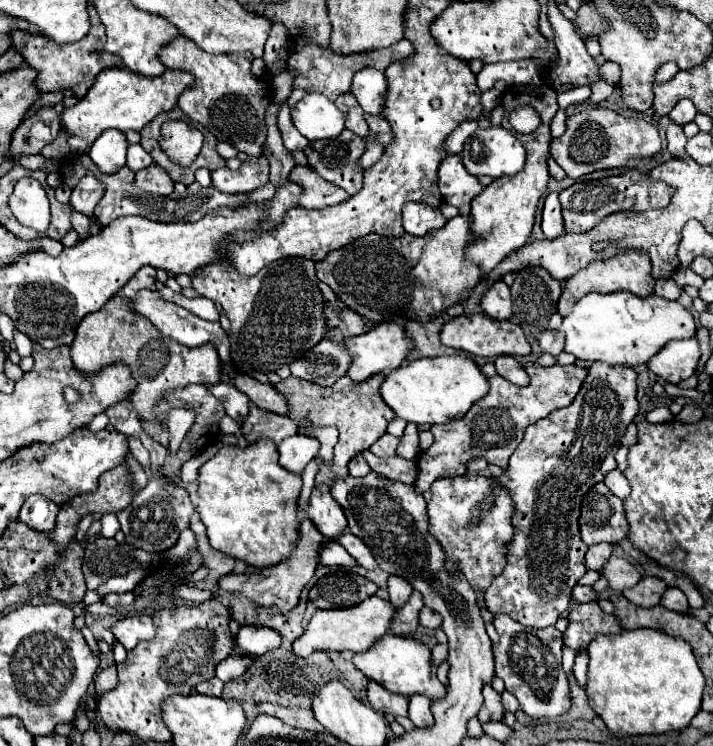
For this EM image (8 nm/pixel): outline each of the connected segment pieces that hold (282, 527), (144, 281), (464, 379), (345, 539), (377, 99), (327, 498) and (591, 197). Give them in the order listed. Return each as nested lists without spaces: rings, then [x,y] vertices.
[[[258,438],[246,448],[222,446],[198,474],[196,504],[210,546],[236,560],[244,560],[252,568],[276,566],[288,560],[300,540],[296,516],[300,490],[300,474],[288,472],[278,464],[276,444],[270,438]]]
[[[144,266],[144,268],[120,290],[120,294],[128,296],[128,298],[136,298],[138,292],[144,290],[144,288],[156,290],[156,270],[154,270],[152,266]]]
[[[436,356],[420,358],[402,364],[390,372],[380,388],[384,402],[396,412],[398,418],[414,424],[446,424],[462,418],[468,408],[488,394],[490,384],[480,366],[468,356]]]
[[[346,530],[338,542],[340,542],[340,544],[348,550],[348,554],[350,554],[360,566],[364,566],[366,570],[376,570],[376,568],[378,568],[378,566],[376,566],[376,560],[372,558],[372,552],[368,550],[368,546],[366,546],[360,538],[356,538],[350,530]]]
[[[360,70],[350,88],[352,96],[358,100],[366,114],[380,114],[384,98],[386,98],[386,76],[380,70]]]
[[[328,486],[312,488],[310,502],[308,502],[308,518],[316,524],[316,528],[326,538],[336,538],[346,530],[346,518],[344,510],[340,510],[340,504],[332,498]]]
[[[638,168],[626,170],[624,174],[602,178],[602,180],[580,180],[570,188],[560,192],[562,214],[564,214],[564,228],[566,232],[586,232],[596,226],[602,218],[610,216],[612,212],[646,212],[654,208],[664,208],[670,204],[670,198],[676,190],[660,180],[652,180],[650,174],[640,172]]]

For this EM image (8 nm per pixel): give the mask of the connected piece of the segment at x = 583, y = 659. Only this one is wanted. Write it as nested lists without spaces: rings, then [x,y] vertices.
[[[584,648],[576,654],[576,662],[574,662],[574,676],[584,689],[586,688],[586,672],[588,672],[588,654],[586,654],[586,648]]]

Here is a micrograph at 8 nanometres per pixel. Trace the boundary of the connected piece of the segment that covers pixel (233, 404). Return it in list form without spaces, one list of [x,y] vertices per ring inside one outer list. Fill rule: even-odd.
[[[218,382],[218,384],[208,384],[208,390],[218,398],[222,400],[224,404],[224,410],[230,418],[234,418],[236,422],[242,422],[242,418],[248,414],[248,396],[240,390],[236,390],[236,386],[232,386],[232,382]]]

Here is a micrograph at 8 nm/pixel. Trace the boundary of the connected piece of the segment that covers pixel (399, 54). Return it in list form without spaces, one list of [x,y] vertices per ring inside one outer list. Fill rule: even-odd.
[[[402,40],[394,46],[394,62],[404,62],[406,58],[410,58],[414,54],[414,48],[408,40]]]

